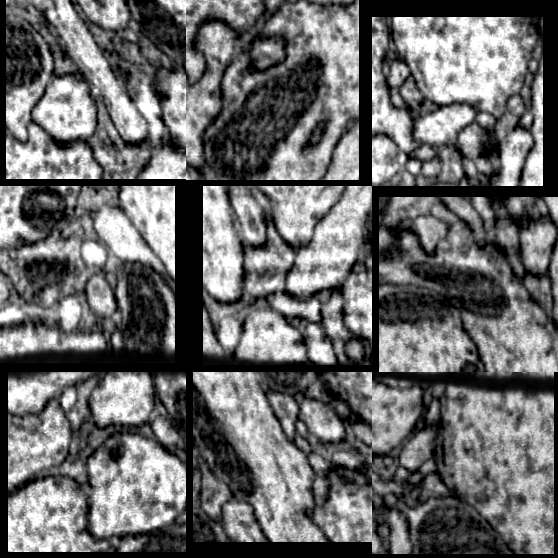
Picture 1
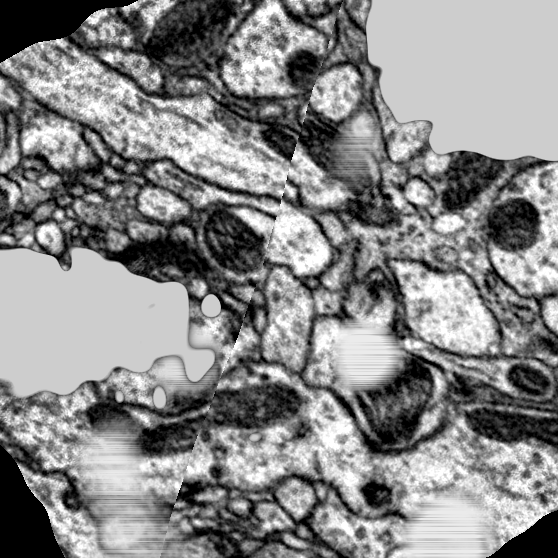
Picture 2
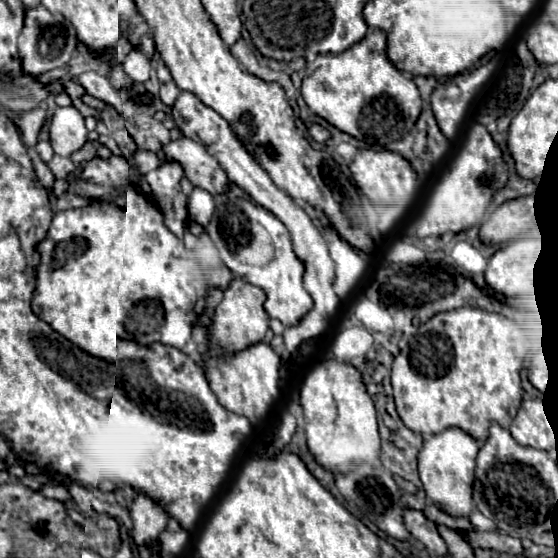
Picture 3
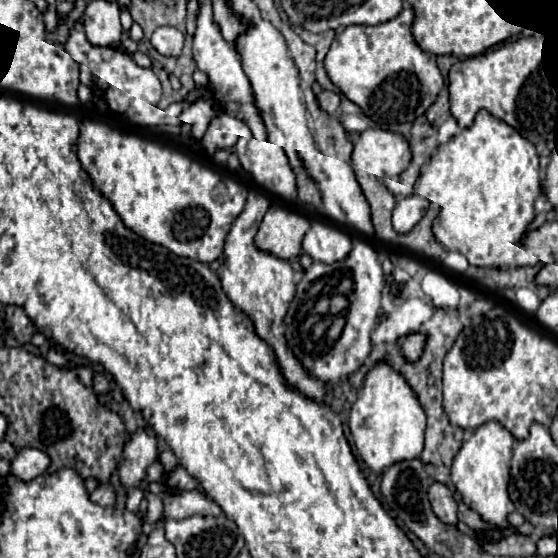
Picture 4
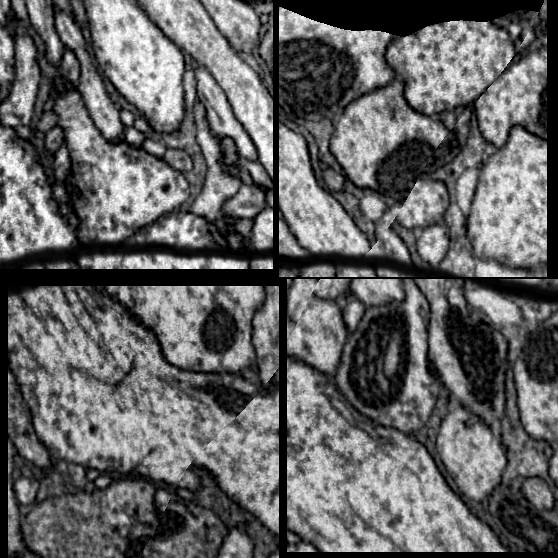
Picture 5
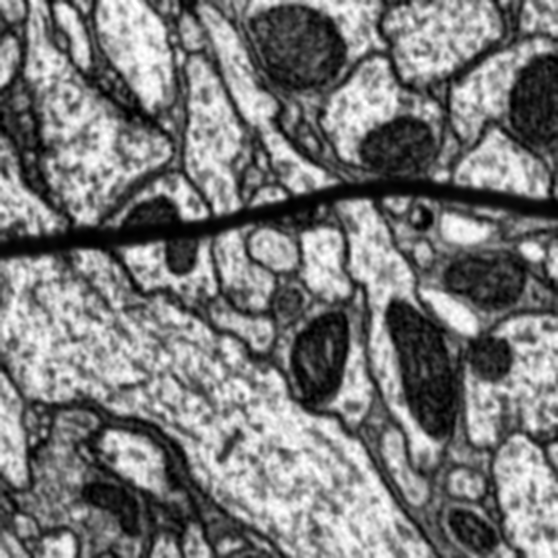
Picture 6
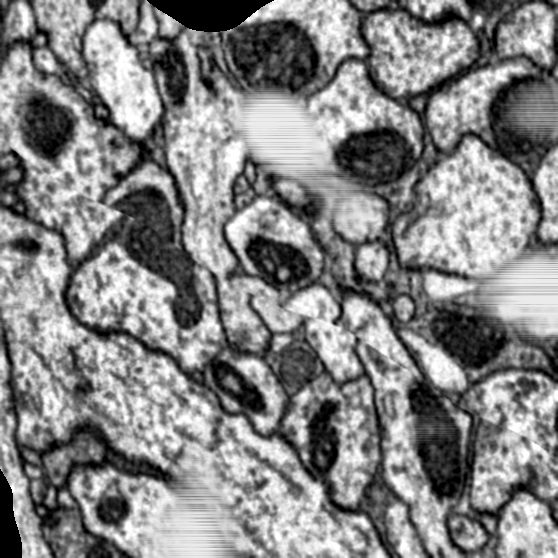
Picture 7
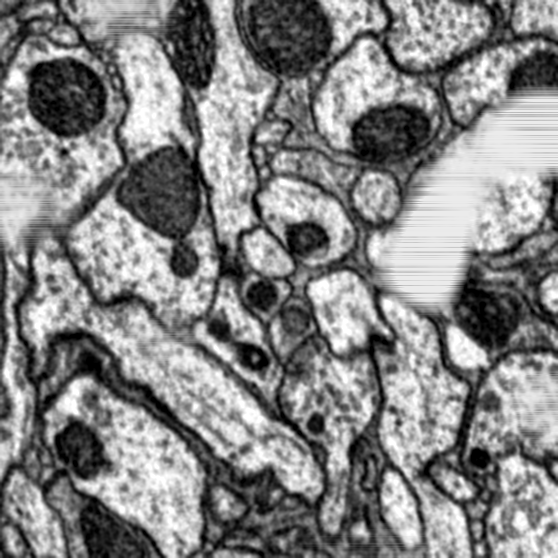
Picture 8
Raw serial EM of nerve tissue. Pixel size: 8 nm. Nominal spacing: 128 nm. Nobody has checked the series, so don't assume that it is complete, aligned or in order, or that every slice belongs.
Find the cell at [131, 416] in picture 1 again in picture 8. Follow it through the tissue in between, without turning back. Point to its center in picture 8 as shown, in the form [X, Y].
[377, 197]

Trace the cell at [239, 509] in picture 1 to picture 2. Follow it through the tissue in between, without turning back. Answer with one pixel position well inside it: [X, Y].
[141, 68]

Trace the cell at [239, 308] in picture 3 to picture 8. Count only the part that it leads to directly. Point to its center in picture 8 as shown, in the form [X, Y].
[263, 252]

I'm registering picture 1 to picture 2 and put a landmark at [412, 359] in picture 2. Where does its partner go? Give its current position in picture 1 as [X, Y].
[207, 164]

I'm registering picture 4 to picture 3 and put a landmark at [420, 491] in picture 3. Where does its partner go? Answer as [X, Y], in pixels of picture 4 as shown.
[452, 478]

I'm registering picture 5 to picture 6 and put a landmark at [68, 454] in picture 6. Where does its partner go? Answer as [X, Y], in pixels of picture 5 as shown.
[112, 511]

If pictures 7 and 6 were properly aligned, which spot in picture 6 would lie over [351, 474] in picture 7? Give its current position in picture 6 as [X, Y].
[345, 412]

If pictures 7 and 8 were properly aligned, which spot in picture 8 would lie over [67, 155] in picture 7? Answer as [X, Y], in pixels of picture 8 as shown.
[86, 125]

